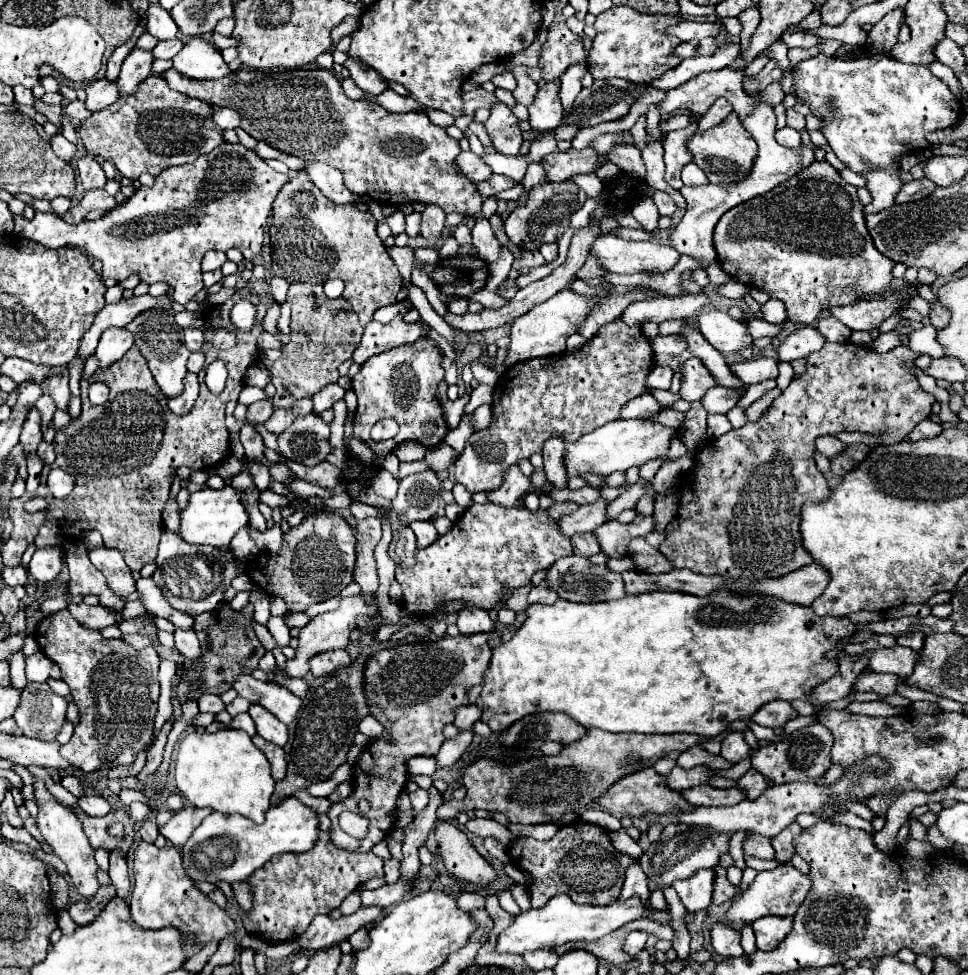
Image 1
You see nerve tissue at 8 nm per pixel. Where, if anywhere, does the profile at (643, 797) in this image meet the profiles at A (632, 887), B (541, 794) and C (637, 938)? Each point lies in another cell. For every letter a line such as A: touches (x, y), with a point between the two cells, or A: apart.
A: apart
B: touches (619, 778)
C: apart

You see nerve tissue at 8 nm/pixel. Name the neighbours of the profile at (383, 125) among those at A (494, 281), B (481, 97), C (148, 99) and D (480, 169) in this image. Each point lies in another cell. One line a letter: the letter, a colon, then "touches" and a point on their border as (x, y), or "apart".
A: touches (497, 259)
B: apart
C: touches (184, 93)
D: touches (459, 169)

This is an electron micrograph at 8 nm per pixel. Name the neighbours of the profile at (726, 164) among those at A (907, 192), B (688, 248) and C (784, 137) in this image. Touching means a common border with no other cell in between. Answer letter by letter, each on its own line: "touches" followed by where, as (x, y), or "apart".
A: apart
B: touches (752, 163)
C: apart

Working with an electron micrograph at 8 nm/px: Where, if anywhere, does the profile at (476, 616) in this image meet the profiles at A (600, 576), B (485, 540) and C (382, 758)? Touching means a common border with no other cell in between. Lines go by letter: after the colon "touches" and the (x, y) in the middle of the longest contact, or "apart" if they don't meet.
A: apart
B: touches (477, 607)
C: touches (477, 633)

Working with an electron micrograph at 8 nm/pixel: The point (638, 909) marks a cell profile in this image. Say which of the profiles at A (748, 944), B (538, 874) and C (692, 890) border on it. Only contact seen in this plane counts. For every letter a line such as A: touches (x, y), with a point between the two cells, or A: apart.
A: apart
B: touches (573, 901)
C: apart

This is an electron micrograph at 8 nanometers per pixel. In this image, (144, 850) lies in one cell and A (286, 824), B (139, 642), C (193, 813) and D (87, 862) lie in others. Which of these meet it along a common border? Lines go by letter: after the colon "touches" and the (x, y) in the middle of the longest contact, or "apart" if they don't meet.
A: touches (182, 867)
B: apart
C: touches (174, 846)
D: apart

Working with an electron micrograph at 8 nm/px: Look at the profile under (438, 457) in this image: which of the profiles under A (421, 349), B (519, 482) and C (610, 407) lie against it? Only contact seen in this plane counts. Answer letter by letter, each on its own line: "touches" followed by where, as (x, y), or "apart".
A: touches (436, 445)
B: apart
C: touches (454, 461)

